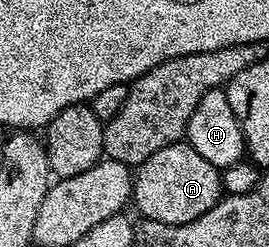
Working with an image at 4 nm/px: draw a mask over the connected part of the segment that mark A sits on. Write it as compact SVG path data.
M179 141L152 153L144 162L137 164L132 192L132 207L142 214L143 220L151 219L164 225L184 225L196 221L212 205L223 198L222 172L204 161L190 144Z

